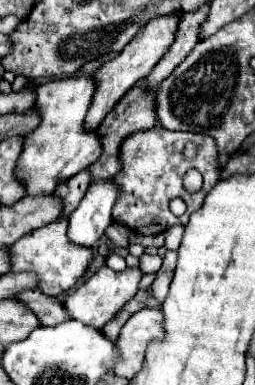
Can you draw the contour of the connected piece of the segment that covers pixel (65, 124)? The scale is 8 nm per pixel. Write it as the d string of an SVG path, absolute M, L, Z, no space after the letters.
M78 74L66 78L52 78L46 84L32 86L36 94L36 106L42 114L40 126L26 136L22 156L18 160L18 176L24 180L30 196L52 194L56 184L64 178L72 178L80 170L94 164L102 154L102 138L98 132L88 132L84 128L86 114L90 110L96 78L92 74Z

